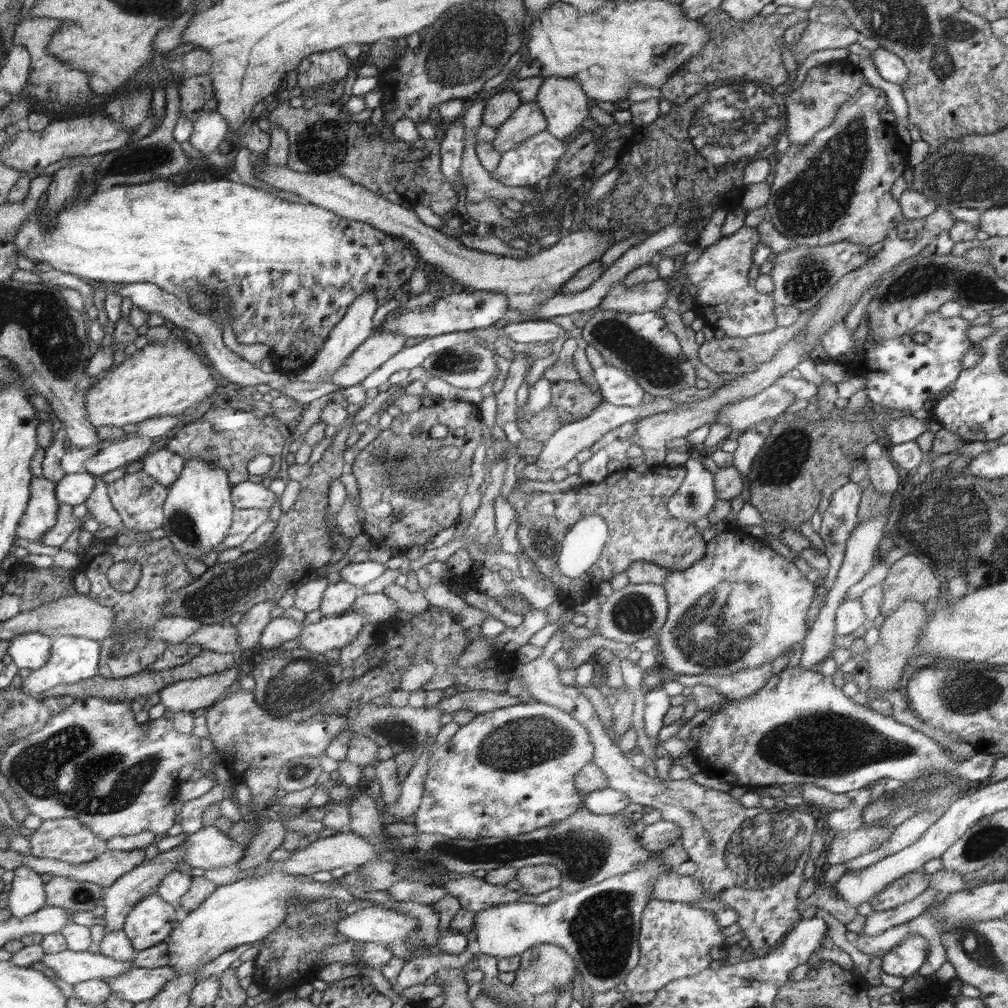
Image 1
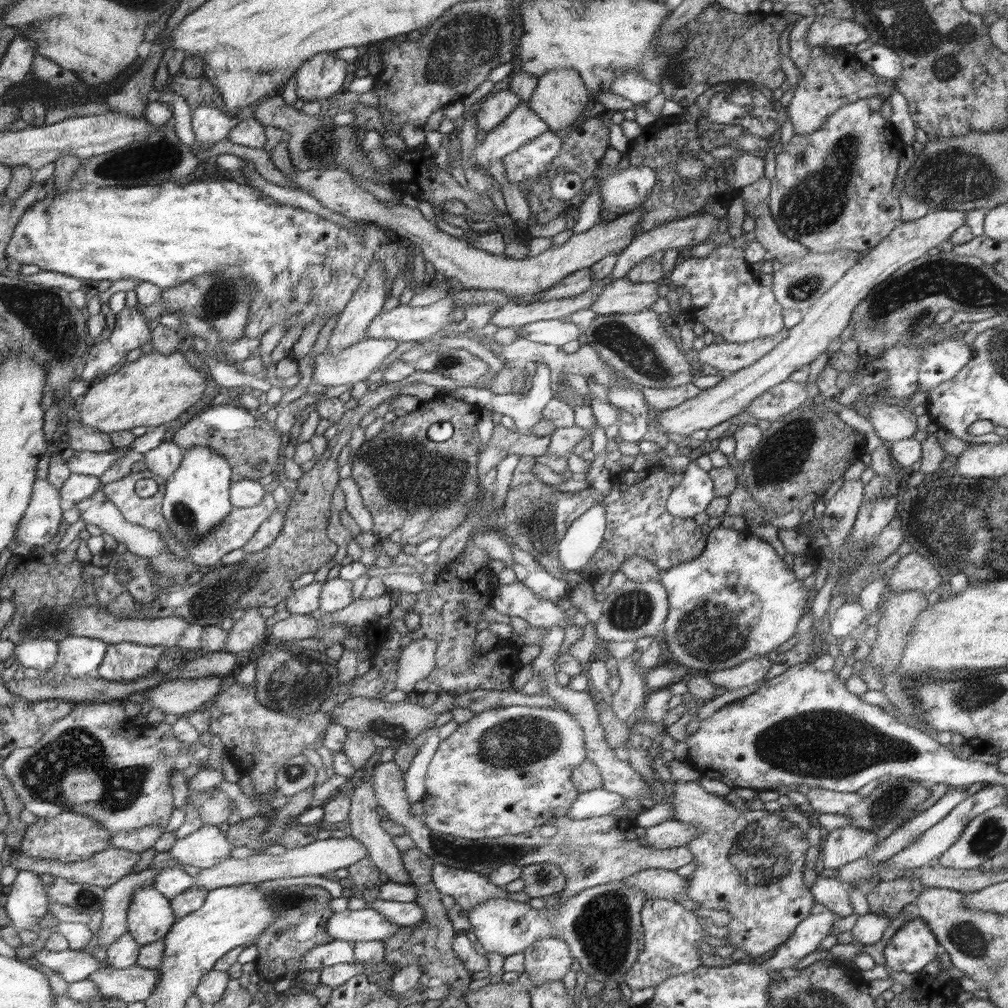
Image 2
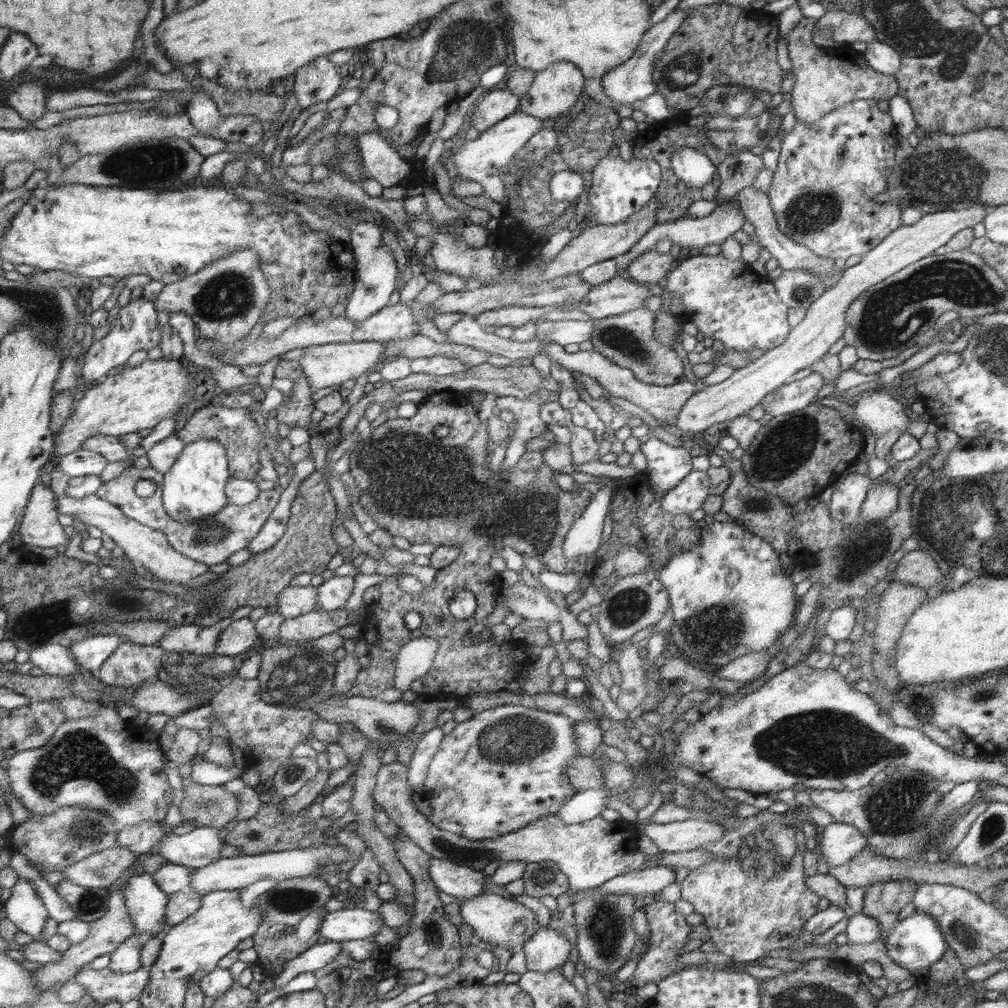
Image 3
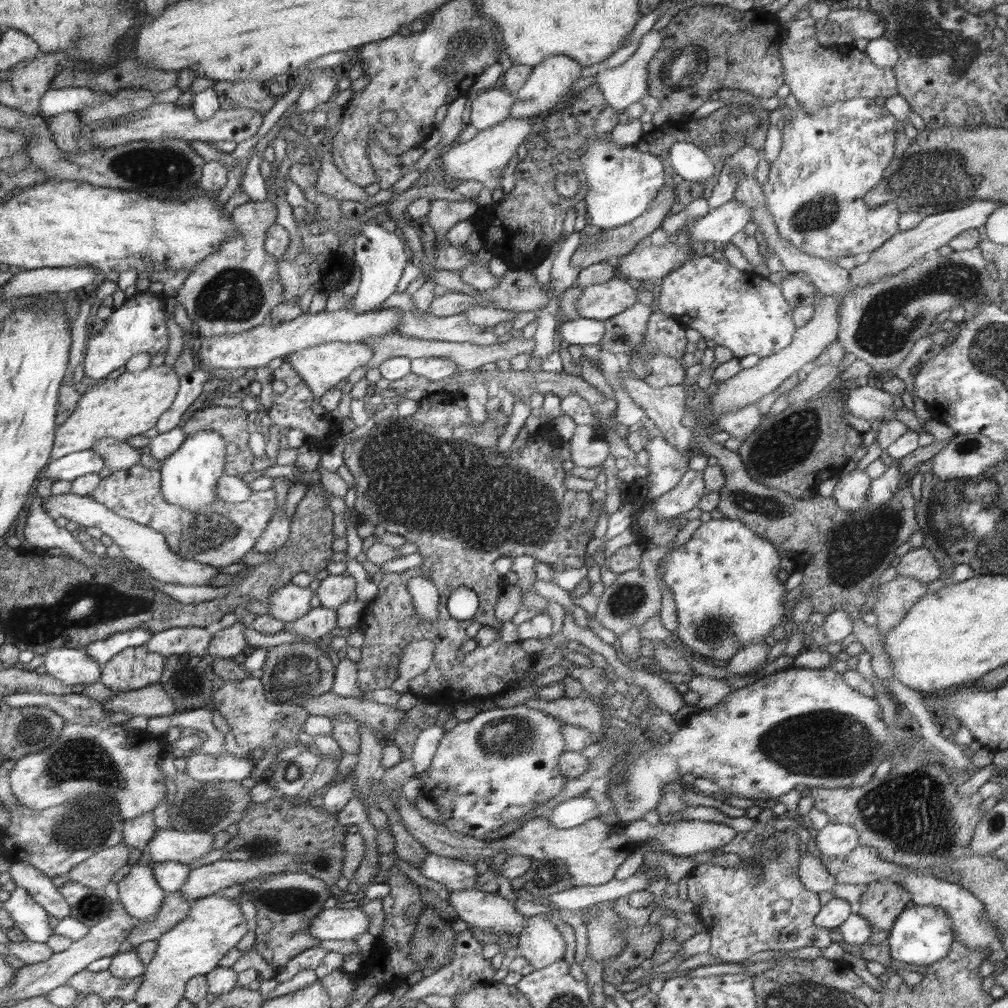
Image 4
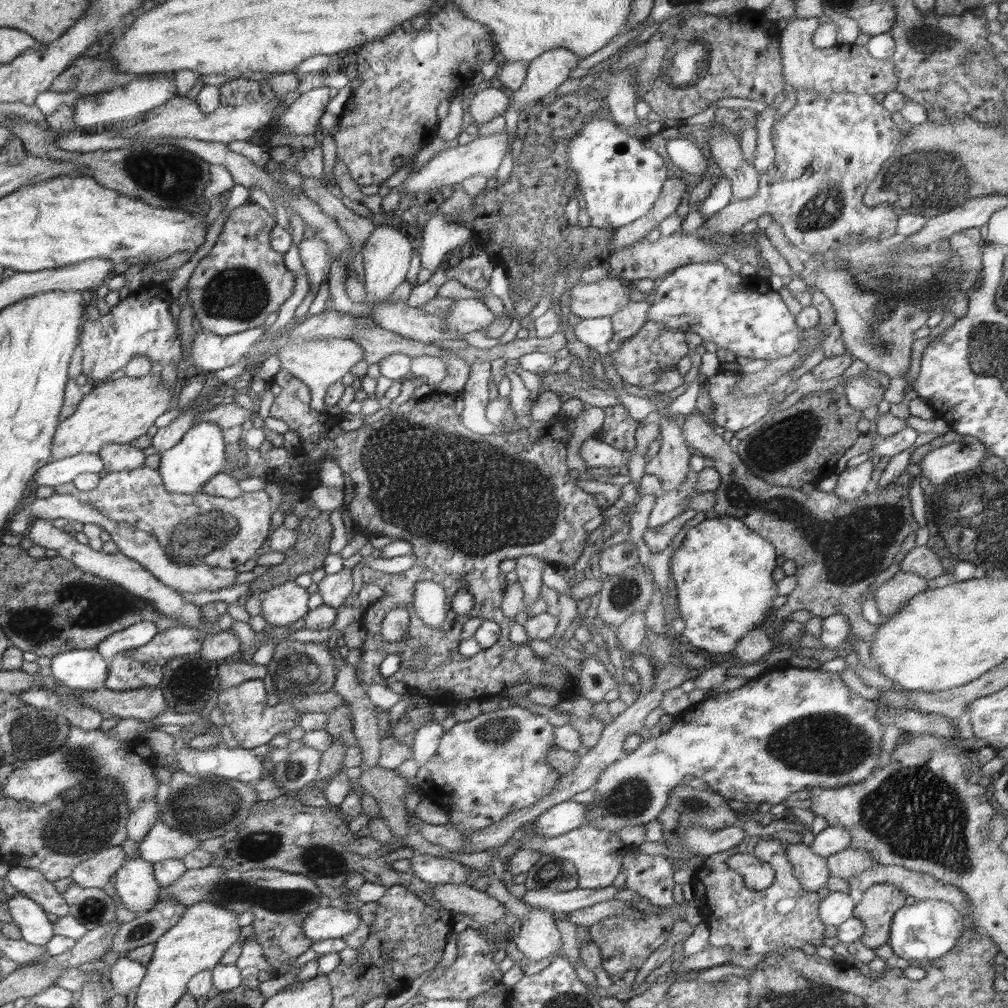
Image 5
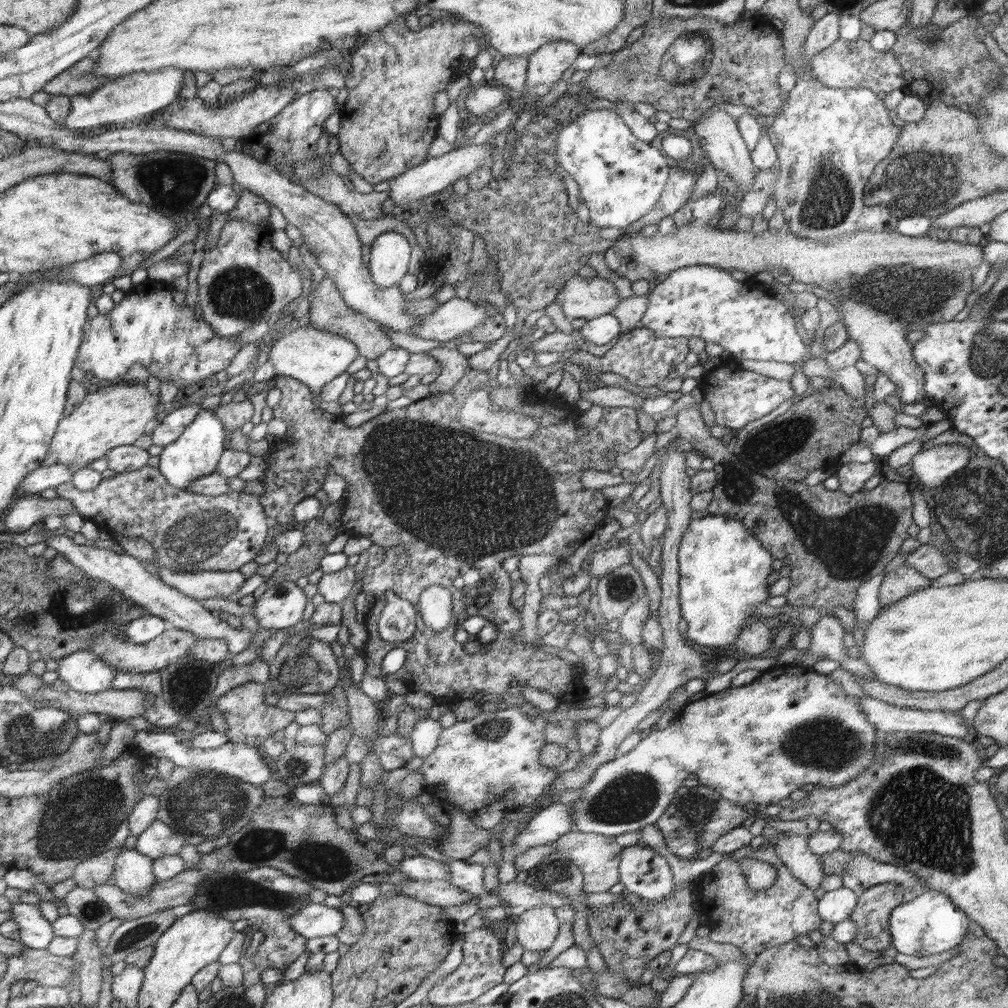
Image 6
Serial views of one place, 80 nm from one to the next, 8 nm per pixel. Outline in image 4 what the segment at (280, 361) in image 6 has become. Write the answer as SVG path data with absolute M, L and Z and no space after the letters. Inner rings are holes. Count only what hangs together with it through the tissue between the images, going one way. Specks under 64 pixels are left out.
M325 342L318 346L311 346L304 350L297 350L292 354L288 354L288 362L294 367L294 370L301 374L301 377L308 383L313 395L315 402L311 406L311 409L319 417L325 416L327 413L319 403L319 398L330 388L342 382L344 378L348 378L350 373L360 366L368 365L371 361L371 357L374 357L374 350L370 345L366 343L350 342Z

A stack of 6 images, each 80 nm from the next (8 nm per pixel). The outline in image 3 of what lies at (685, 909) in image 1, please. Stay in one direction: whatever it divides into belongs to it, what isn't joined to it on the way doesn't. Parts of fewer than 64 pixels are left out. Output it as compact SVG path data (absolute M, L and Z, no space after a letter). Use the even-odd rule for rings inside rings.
M657 900L644 907L647 914L647 926L649 928L649 945L648 950L641 956L638 962L638 968L632 977L629 979L633 989L639 986L655 983L668 976L671 976L674 971L678 972L678 958L682 956L682 948L684 948L686 938L690 936L693 927L688 926L684 921L685 915L676 912L674 904L666 901Z

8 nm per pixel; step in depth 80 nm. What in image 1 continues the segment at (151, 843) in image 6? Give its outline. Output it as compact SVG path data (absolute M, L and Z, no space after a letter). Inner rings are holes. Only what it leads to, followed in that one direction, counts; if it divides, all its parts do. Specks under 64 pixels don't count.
M203 826L197 832L189 834L182 846L185 848L183 860L195 872L237 864L245 855L246 847L215 826Z

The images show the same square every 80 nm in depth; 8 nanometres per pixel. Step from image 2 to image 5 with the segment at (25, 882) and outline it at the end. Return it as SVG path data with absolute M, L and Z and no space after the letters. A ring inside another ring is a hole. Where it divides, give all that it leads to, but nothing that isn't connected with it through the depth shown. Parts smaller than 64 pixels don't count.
M18 893L17 896L10 897L7 905L13 923L19 926L26 942L46 946L55 935L53 923L46 917L47 912L42 905L25 894Z

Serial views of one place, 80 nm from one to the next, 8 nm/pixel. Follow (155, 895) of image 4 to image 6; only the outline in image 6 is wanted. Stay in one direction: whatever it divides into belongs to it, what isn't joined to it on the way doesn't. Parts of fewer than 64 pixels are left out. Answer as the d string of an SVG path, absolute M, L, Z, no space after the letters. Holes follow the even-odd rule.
M124 845L115 860L115 886L130 896L146 894L157 881L153 875L153 860L140 854L136 849L127 849Z

